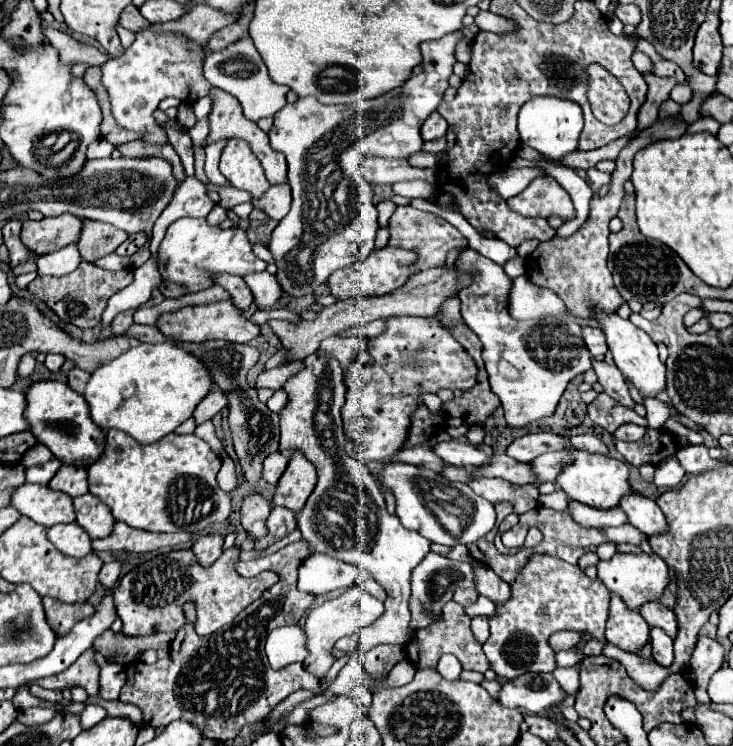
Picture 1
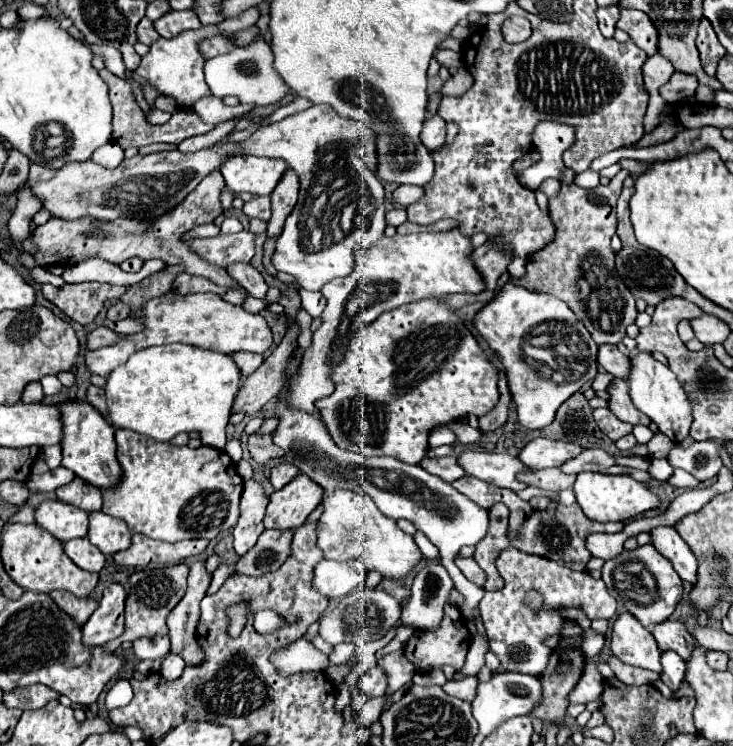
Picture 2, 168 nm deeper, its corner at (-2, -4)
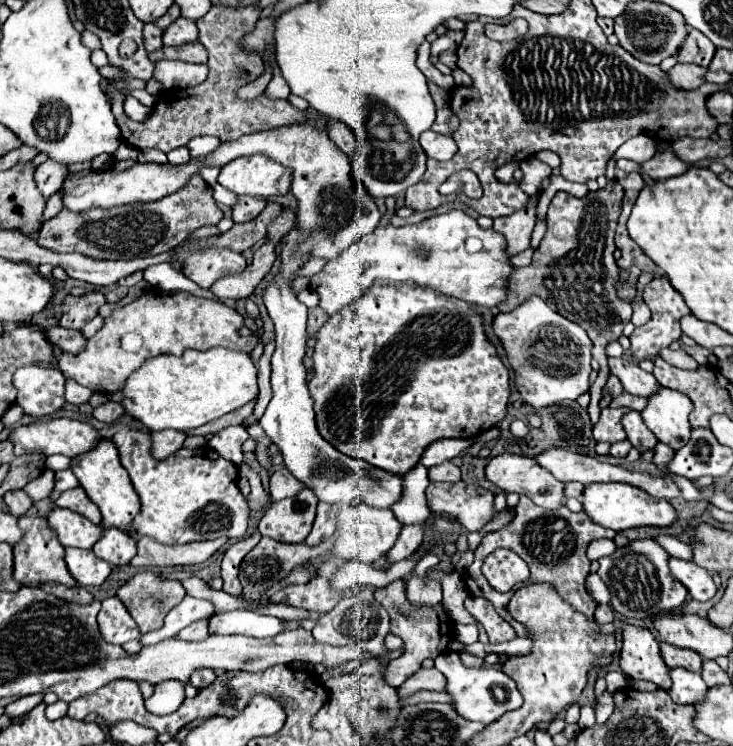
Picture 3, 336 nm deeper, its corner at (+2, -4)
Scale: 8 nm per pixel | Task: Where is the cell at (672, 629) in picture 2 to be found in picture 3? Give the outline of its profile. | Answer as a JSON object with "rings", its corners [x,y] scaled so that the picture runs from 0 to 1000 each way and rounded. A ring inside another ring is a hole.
{"rings":[[[902,862],[899,870],[902,870],[902,878],[905,878],[913,897],[915,894],[935,894],[940,899],[956,899],[956,881],[951,873],[915,867],[913,862]]]}

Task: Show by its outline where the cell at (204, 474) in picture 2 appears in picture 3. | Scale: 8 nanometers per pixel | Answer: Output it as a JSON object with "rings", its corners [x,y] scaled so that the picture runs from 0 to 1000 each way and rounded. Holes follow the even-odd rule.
{"rings":[[[179,572],[162,575],[151,591],[157,594],[165,623],[173,629],[179,647],[192,669],[192,688],[181,696],[181,704],[179,704],[179,714],[184,723],[206,720],[214,728],[239,731],[239,728],[282,725],[282,723],[296,723],[296,720],[329,723],[334,717],[340,680],[337,680],[337,669],[329,664],[329,658],[323,653],[326,629],[315,618],[304,615],[302,610],[293,610],[293,605],[288,605],[288,599],[274,599],[274,602],[250,599],[239,610],[231,610],[228,615],[217,618],[206,610],[206,580],[179,575]]]}

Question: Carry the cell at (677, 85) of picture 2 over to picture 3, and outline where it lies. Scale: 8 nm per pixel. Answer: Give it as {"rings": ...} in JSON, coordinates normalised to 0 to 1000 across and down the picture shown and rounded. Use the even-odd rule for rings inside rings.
{"rings":[[[924,84],[915,95],[910,95],[910,103],[921,119],[943,122],[943,119],[956,117],[962,111],[962,103],[959,103],[962,98],[965,98],[965,92],[959,92],[954,87]]]}

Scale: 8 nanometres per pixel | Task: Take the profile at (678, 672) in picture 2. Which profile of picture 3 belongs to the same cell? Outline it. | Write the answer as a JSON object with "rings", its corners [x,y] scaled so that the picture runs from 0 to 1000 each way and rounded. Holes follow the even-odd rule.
{"rings":[[[921,894],[913,899],[915,905],[915,924],[913,924],[913,932],[921,942],[937,942],[937,945],[945,945],[948,940],[956,940],[962,926],[965,926],[965,918],[962,913],[956,910],[954,902],[945,902],[945,899],[937,899],[932,894]]]}

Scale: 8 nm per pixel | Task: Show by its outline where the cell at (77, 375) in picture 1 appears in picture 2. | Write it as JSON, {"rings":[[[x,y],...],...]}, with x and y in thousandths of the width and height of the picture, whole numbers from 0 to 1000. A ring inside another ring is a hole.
{"rings":[[[124,516],[124,519],[119,521],[119,538],[121,538],[141,559],[146,559],[146,538],[143,538],[143,524],[141,524],[138,519]]]}

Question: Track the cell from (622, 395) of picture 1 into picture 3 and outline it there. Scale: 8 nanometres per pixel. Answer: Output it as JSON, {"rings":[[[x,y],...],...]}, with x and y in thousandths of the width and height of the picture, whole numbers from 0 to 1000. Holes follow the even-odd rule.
{"rings":[[[858,548],[858,554],[850,556],[850,575],[855,580],[855,588],[864,594],[864,599],[872,599],[874,605],[891,602],[896,594],[894,583],[888,583],[888,578],[877,567],[872,551],[866,551],[866,548]]]}

